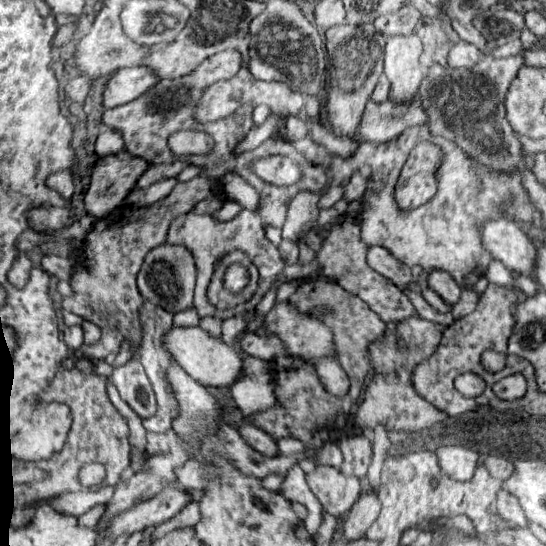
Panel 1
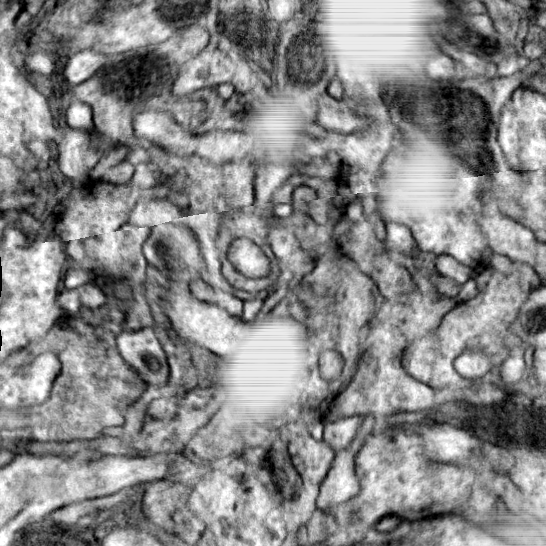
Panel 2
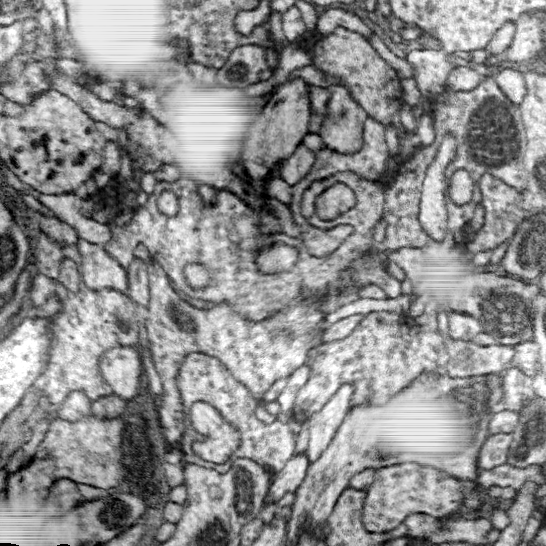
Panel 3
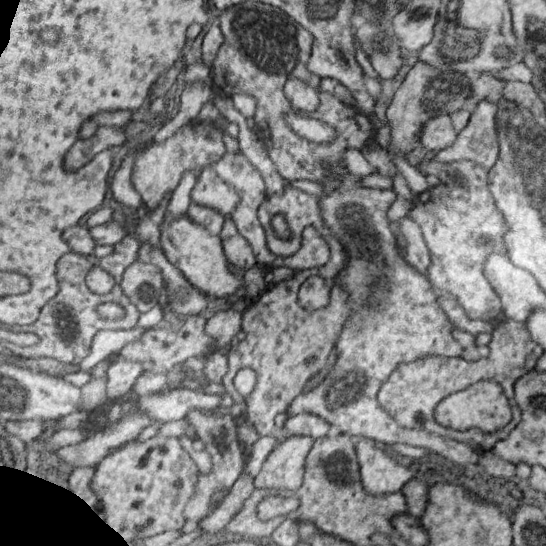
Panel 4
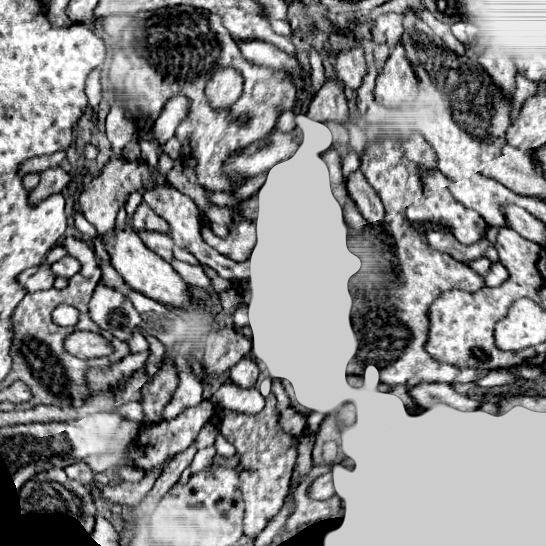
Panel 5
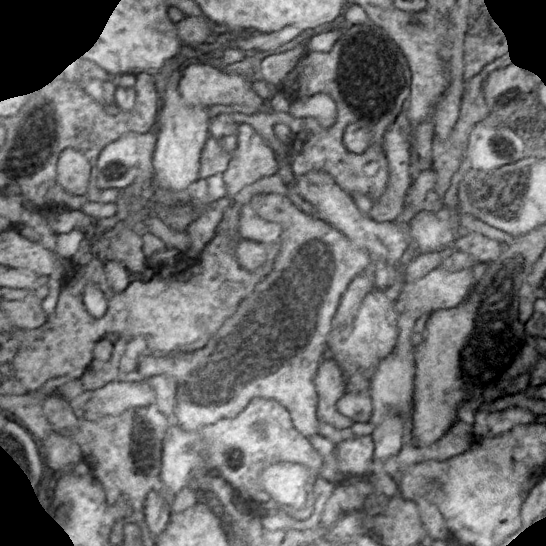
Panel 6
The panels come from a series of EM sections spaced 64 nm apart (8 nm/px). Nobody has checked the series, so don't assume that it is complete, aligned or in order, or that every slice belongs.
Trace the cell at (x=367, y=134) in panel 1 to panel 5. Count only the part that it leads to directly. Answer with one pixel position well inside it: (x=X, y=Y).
(x=350, y=66)

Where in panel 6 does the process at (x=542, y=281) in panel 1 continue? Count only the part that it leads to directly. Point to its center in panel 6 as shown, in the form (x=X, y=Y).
(x=387, y=440)

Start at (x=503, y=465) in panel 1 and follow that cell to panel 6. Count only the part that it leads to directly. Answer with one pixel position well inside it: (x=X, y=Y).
(x=185, y=497)

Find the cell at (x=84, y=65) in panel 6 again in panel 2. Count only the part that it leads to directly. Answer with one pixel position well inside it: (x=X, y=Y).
(x=69, y=302)

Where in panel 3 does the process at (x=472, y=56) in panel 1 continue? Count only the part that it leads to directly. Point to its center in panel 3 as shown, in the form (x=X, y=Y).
(x=504, y=422)

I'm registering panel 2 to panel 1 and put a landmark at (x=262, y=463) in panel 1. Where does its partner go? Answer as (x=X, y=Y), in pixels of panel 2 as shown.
(x=258, y=433)

